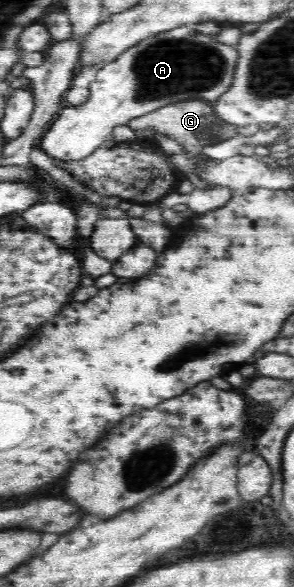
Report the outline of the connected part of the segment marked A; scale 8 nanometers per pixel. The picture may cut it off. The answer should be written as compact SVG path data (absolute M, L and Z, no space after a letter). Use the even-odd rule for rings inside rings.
M181 25L147 37L137 45L125 49L112 63L102 66L89 85L89 99L81 106L64 108L47 127L38 145L52 161L83 161L93 151L105 145L105 139L113 133L117 125L128 124L136 117L177 101L201 99L216 102L231 87L238 59L239 52L234 46L217 40L213 35L197 32L195 25Z

